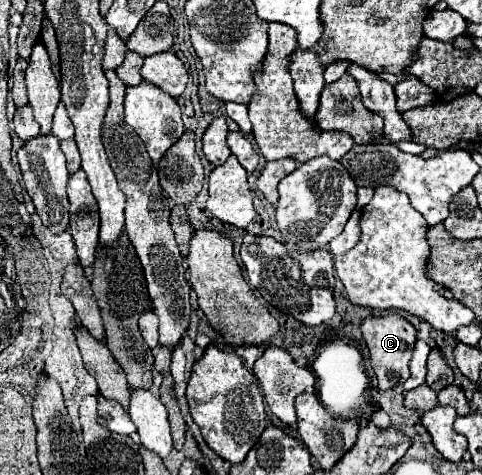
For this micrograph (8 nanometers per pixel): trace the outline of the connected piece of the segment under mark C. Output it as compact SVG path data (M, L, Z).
M384 314L380 318L370 316L362 322L362 336L370 350L370 362L372 362L374 374L378 378L378 388L388 390L388 388L400 386L410 376L408 364L410 364L410 358L414 352L416 328L398 314Z

